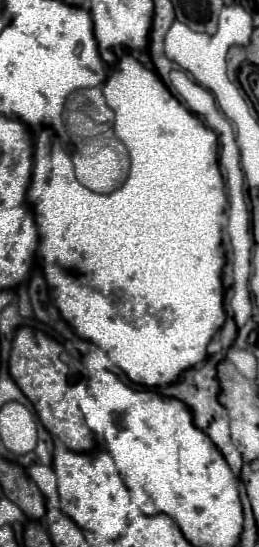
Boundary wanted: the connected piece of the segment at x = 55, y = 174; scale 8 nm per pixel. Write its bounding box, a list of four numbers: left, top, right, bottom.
[27,54,229,388]

